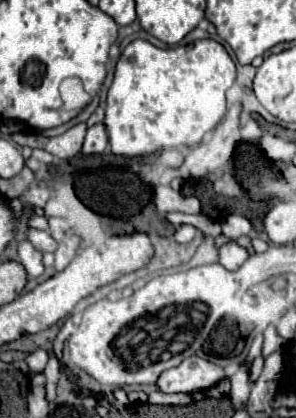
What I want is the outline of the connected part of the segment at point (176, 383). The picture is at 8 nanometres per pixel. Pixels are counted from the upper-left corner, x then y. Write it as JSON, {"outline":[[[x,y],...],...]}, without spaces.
{"outline":[[[188,357],[178,367],[164,371],[158,379],[162,393],[194,393],[214,387],[226,377],[220,365],[200,357]]]}

